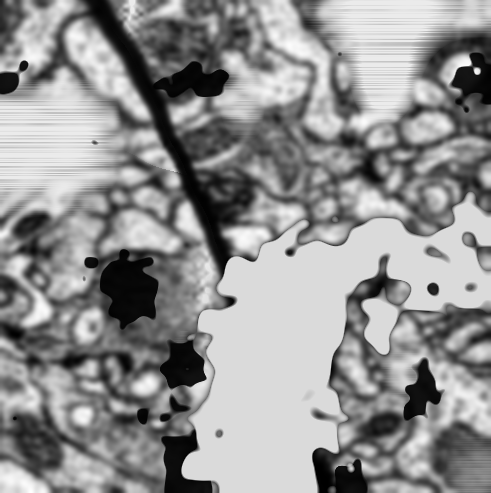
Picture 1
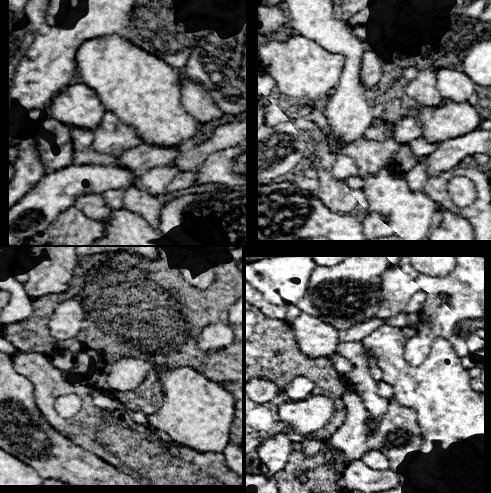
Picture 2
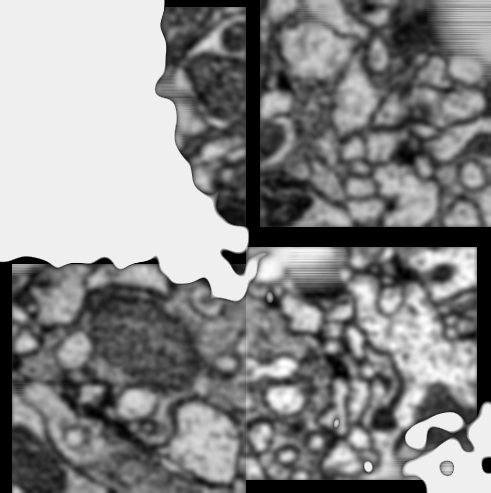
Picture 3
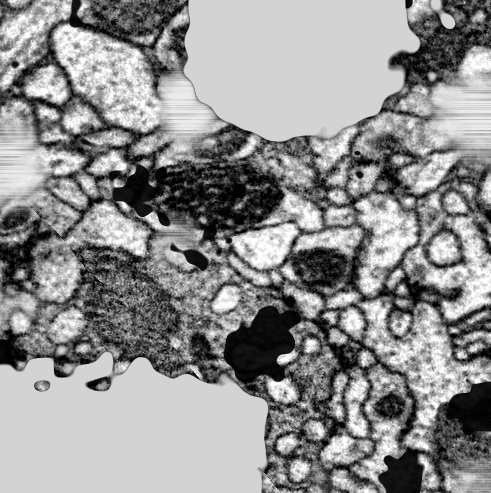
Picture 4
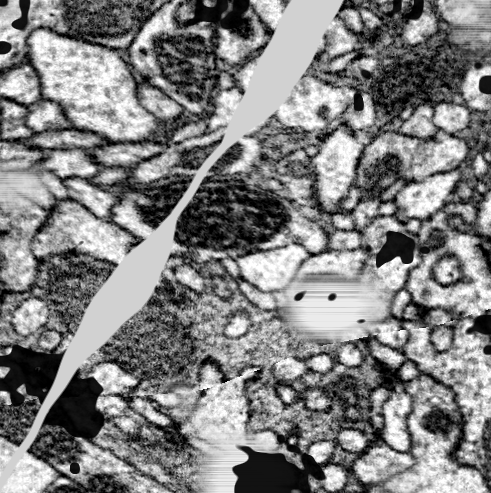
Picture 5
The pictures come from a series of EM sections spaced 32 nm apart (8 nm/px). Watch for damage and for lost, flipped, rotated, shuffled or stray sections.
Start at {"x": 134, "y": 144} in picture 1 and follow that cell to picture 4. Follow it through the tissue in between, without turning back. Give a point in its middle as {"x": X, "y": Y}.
{"x": 104, "y": 140}

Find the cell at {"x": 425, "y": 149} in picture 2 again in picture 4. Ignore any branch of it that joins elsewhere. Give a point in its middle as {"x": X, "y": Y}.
{"x": 400, "y": 159}

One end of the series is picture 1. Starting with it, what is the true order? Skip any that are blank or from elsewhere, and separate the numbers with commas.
1, 2, 3, 4, 5

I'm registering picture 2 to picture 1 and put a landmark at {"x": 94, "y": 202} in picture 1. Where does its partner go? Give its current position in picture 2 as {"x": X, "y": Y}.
{"x": 87, "y": 201}

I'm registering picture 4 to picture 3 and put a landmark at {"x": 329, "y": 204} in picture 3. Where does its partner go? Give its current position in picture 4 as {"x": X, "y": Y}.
{"x": 300, "y": 198}

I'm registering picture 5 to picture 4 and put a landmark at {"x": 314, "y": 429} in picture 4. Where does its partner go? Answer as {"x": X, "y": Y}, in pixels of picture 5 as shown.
{"x": 351, "y": 439}

